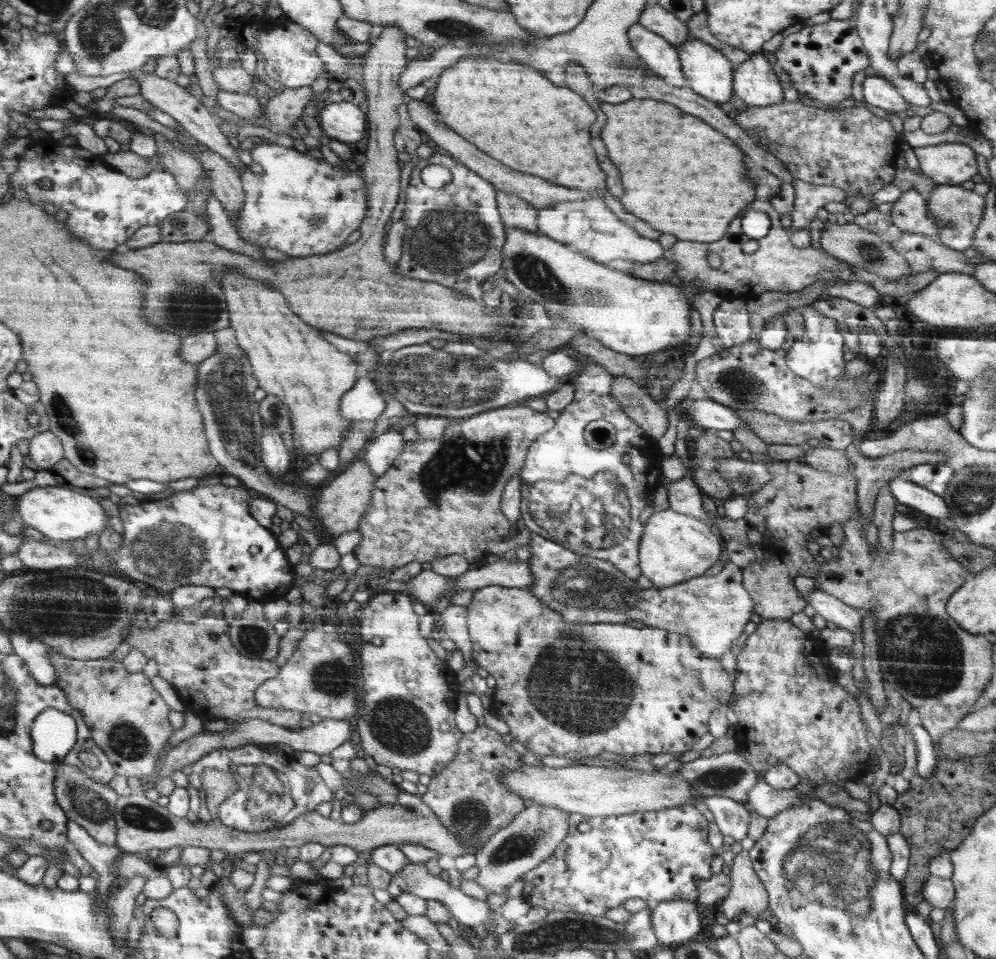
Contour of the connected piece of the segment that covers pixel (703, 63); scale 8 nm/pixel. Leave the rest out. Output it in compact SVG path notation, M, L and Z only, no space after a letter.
M695 37L677 48L687 87L717 105L730 102L735 94L732 62L720 50Z

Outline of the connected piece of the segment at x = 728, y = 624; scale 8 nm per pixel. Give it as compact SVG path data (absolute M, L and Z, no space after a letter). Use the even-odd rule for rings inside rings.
M531 533L528 545L532 552L528 565L534 584L526 589L541 597L568 622L594 624L640 620L646 626L688 635L706 656L719 658L742 634L744 624L750 622L752 608L756 608L749 591L742 588L742 576L702 575L670 587L637 590L636 581L620 572L616 565L592 557L586 550L568 548L537 533Z

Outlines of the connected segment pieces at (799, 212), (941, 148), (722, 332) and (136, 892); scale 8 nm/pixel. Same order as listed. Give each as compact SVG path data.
M794 178L795 189L794 211L792 213L791 231L808 228L812 220L817 217L819 208L830 202L843 202L847 194L843 189L834 185L810 184Z
M942 142L934 146L915 147L915 155L924 176L938 185L960 185L978 174L974 150L960 142Z
M724 299L713 312L713 323L720 336L720 350L729 350L753 337L747 302L743 299Z
M136 876L130 879L128 886L117 890L116 897L110 899L110 932L114 932L114 940L128 940L132 920L136 918L136 900L144 892L148 881L146 876Z

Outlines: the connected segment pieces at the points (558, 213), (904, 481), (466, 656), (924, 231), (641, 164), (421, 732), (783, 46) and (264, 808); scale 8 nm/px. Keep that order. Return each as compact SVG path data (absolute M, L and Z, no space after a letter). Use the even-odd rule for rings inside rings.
M602 199L559 202L552 207L538 210L537 229L546 237L567 244L572 250L592 255L596 263L609 263L615 259L630 259L633 262L655 262L664 255L664 248L656 240L639 236L630 226L622 224L606 208Z
M908 469L902 470L896 477L890 479L888 485L889 494L896 498L897 502L912 506L916 510L928 516L934 516L936 520L948 518L949 508L940 495L915 484L909 480Z
M450 605L446 610L442 610L437 616L437 621L439 624L443 624L443 628L446 632L446 637L450 640L453 640L457 646L462 651L462 656L465 662L469 663L472 661L472 643L471 638L469 637L468 630L468 609L465 606L461 605Z
M916 189L902 192L902 195L893 203L894 206L889 212L891 222L902 233L916 232L939 242L935 220L929 216L925 202L926 198Z
M642 96L642 100L600 106L608 116L602 142L622 178L624 210L679 240L721 240L728 224L756 198L756 183L746 180L742 150L700 118Z
M380 590L380 594L369 599L359 609L358 619L363 642L360 652L363 696L362 711L354 720L354 730L358 730L362 749L377 765L398 768L401 771L414 770L419 775L428 774L430 777L440 774L457 759L460 743L464 739L464 734L454 724L456 700L460 694L454 672L450 676L448 664L440 662L430 646L426 646L426 638L420 636L418 614L412 610L407 592Z
M830 19L824 24L800 25L786 32L774 56L775 62L788 73L798 93L834 107L852 98L854 74L868 68L872 62L864 47L857 30L854 30L854 20Z
M245 745L241 748L236 749L219 749L213 751L211 754L207 754L200 760L196 762L193 766L193 773L190 775L190 780L194 786L202 792L202 788L206 791L206 795L201 796L202 807L199 814L201 821L206 823L212 823L215 821L221 821L225 826L233 827L235 830L248 833L262 833L274 829L277 827L283 827L284 825L291 824L293 821L296 821L299 817L302 817L305 813L313 812L314 808L322 802L328 802L333 799L332 791L326 787L326 783L322 781L322 777L318 774L315 768L307 768L302 766L300 762L297 762L297 759L292 754L292 752L284 752L284 754L274 754L273 752L265 751L256 745Z

